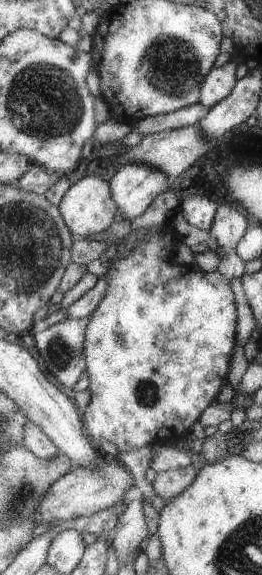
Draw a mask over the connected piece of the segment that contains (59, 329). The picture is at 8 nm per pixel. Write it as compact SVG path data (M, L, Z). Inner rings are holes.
M90 317L82 319L67 318L63 322L54 324L47 330L34 335L37 351L40 353L44 365L49 373L66 387L74 387L82 379L84 371L87 371L87 359L83 351L87 327L90 322Z

